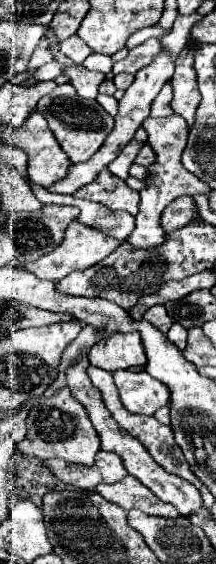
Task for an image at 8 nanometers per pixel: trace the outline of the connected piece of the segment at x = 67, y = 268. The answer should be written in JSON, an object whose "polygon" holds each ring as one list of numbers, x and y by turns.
{"polygon":[[73,221,73,225,69,225,69,229,65,231,65,237,61,241,61,245,53,251,47,253,45,257,39,257,37,261,33,261,33,273,41,279,51,279,51,281,61,281,63,277,67,277,71,271,79,271,79,269,87,269,95,263,99,263,101,259,105,259,111,251,115,251,121,245,121,241,107,237,105,233,93,229,93,227,85,227,77,221]]}

